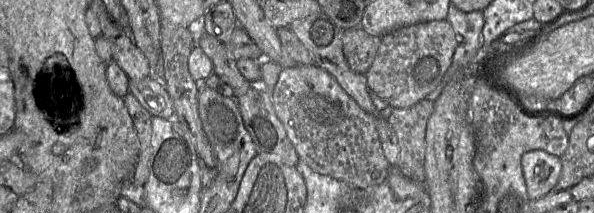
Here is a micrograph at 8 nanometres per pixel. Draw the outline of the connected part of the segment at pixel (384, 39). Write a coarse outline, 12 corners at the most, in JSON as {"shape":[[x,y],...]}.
{"shape":[[446,19],[380,37],[365,76],[393,108],[427,98],[457,47]]}

